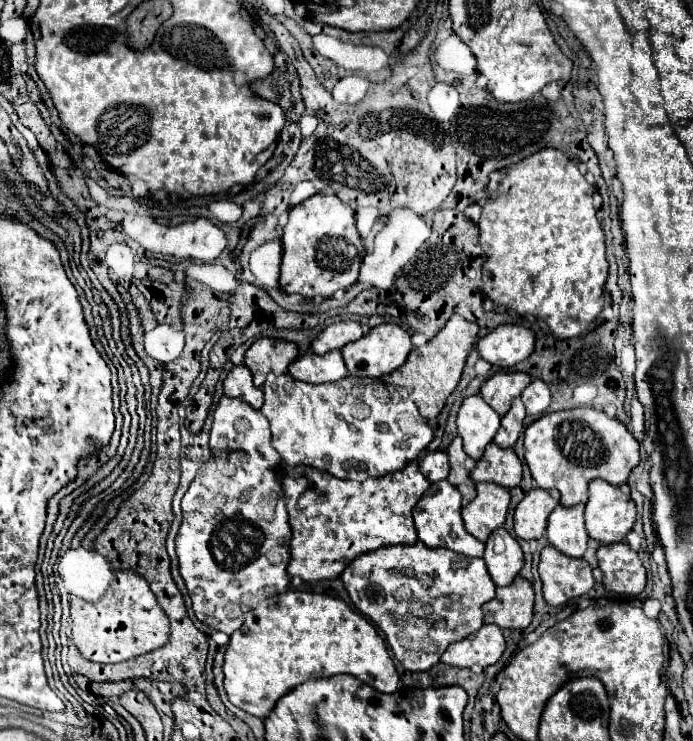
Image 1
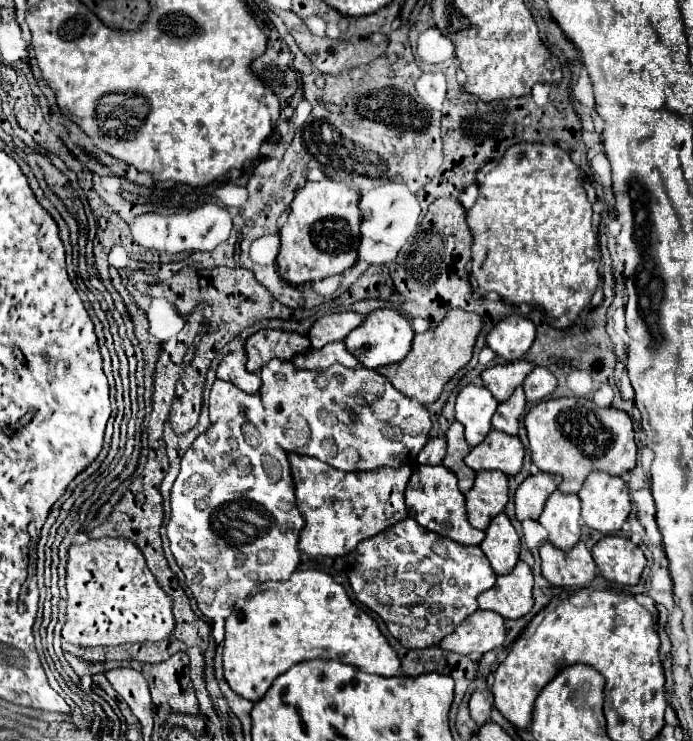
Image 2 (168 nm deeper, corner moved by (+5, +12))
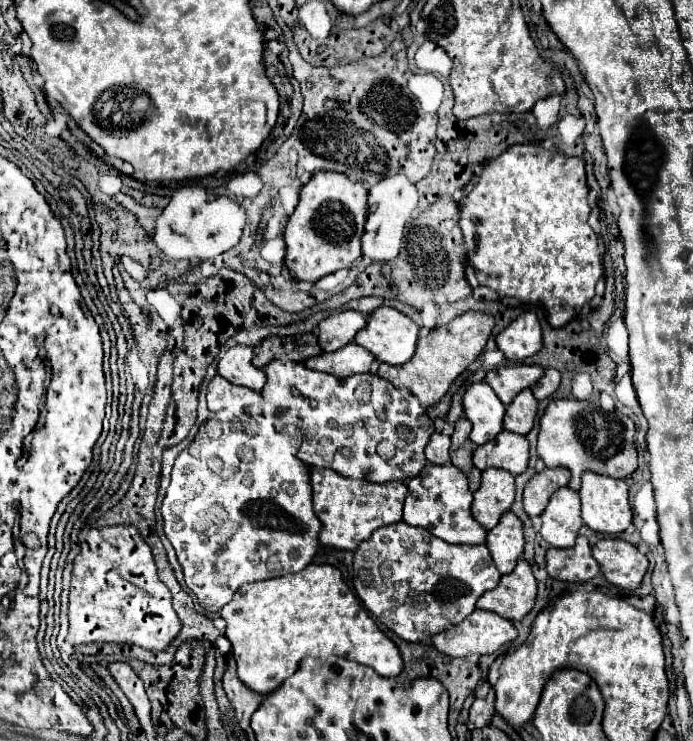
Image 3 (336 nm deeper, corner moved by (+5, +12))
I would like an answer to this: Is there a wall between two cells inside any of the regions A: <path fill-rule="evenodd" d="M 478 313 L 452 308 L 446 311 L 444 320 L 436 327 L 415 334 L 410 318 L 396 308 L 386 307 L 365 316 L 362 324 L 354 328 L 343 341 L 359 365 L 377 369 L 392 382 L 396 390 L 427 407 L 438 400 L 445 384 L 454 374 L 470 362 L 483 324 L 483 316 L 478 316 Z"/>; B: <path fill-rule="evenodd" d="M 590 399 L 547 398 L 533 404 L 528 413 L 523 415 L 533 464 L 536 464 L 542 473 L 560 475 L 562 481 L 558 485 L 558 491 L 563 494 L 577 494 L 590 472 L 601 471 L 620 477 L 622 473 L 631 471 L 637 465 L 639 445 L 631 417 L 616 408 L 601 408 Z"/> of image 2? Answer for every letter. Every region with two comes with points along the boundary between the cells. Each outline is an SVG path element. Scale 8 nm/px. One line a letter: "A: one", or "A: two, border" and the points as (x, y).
A: two, border (415, 334), (411, 339), (407, 353), (398, 362), (381, 365), (377, 369)
B: one

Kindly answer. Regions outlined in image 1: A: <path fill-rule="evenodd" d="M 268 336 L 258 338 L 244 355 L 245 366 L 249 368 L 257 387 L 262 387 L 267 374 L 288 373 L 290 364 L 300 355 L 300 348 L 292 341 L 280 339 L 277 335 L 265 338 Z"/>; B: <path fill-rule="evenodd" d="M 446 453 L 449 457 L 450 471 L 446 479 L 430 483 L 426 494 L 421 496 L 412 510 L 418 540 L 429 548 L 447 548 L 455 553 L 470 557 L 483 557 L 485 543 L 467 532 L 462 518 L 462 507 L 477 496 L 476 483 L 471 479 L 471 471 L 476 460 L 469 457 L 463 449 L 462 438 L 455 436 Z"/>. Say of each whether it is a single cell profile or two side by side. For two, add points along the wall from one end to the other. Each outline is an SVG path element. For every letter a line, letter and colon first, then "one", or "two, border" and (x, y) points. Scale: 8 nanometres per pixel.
A: one
B: two, border (445, 479), (461, 494), (461, 503), (463, 505)

